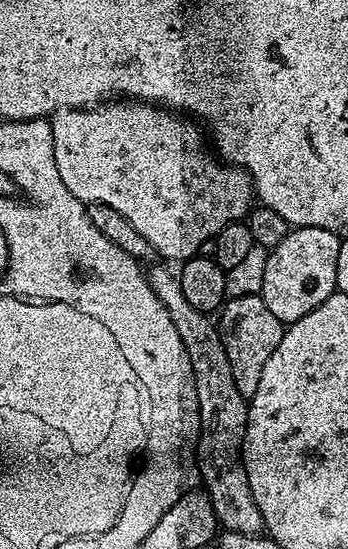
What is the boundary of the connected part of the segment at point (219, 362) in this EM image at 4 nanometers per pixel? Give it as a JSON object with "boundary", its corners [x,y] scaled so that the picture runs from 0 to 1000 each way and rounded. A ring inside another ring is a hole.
{"boundary":[[[466,479],[428,485],[431,521],[437,530],[448,530],[460,552],[471,552],[483,574],[494,574],[506,610],[517,610],[529,639],[540,639],[540,661],[552,661],[563,690],[563,727],[575,741],[580,780],[563,805],[569,862],[580,867],[578,889],[598,902],[609,931],[621,931],[621,945],[641,965],[753,971],[759,958],[747,923],[736,923],[736,909],[724,909],[724,887],[713,887],[713,865],[695,849],[695,809],[713,770],[713,730],[690,719],[678,690],[667,690],[667,661],[655,661],[655,639],[644,639],[638,601],[606,572],[563,566],[563,559],[552,559],[552,552],[529,545],[529,530],[517,530],[503,492],[474,481],[466,481],[468,485],[454,481]]]}

